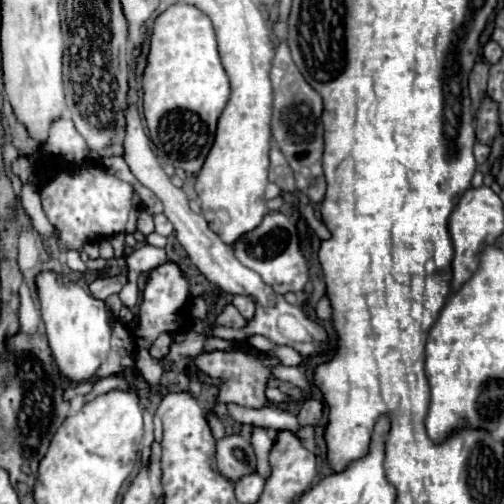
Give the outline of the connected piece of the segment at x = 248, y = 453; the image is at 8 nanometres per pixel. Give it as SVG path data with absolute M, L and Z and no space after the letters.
M228 435L216 447L218 471L232 483L256 473L256 455L252 443L240 435Z

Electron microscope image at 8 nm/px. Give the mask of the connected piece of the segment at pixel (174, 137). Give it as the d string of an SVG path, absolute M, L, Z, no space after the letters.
M176 3L154 23L144 71L144 117L150 139L164 163L198 173L212 149L216 123L230 97L228 75L220 63L210 17L196 7Z

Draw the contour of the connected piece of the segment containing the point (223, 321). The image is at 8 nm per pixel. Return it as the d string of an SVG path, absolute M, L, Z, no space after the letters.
M228 305L220 317L218 317L218 325L226 325L226 327L234 327L234 329L242 329L248 325L248 321L240 315L240 311L234 305Z

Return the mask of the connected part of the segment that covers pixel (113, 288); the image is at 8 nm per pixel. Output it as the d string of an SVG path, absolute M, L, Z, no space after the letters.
M118 273L118 275L112 275L112 277L96 279L96 281L90 285L90 293L92 293L94 297L98 297L98 299L106 299L106 297L110 297L112 293L120 293L126 283L128 283L126 273Z

